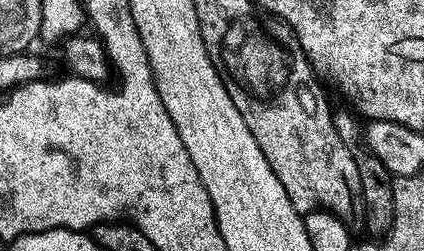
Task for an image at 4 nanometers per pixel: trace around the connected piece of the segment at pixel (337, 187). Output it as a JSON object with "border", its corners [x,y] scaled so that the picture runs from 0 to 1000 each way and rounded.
{"border":[[[639,64],[639,159],[630,191],[592,175],[587,215],[568,215],[559,255],[540,255],[526,283],[526,307],[573,478],[583,478],[583,510],[592,510],[611,590],[620,590],[620,622],[630,622],[649,701],[658,701],[658,733],[677,749],[691,825],[715,861],[774,845],[788,873],[830,888],[830,869],[840,853],[844,865],[856,837],[842,614],[823,602],[830,598],[825,570],[800,542],[790,438],[776,426],[776,390],[748,331],[750,299],[719,203],[700,179],[689,112],[660,72]]]}

